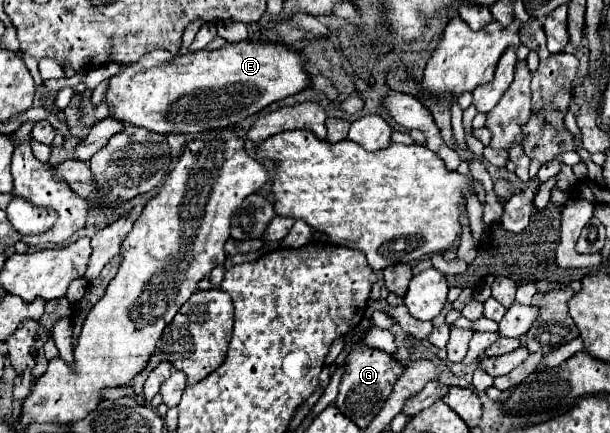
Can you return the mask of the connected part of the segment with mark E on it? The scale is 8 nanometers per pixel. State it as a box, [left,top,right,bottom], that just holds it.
[105,40,307,134]

